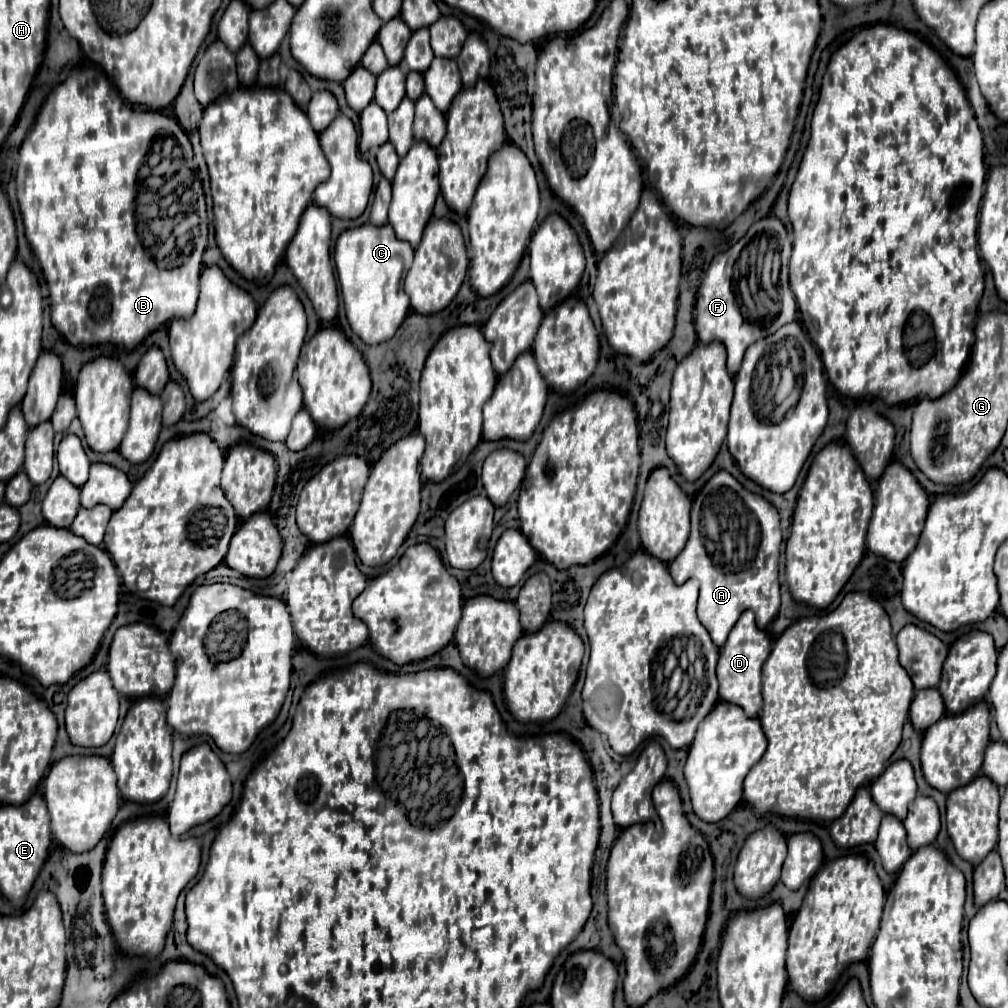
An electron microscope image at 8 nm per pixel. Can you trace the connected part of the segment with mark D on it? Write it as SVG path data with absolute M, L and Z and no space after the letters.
M745 610L733 630L729 632L727 642L719 650L719 662L717 662L717 678L719 678L719 696L727 702L733 702L745 710L749 718L757 718L759 710L763 706L761 696L761 666L767 660L771 652L771 634L757 626L755 614L751 610Z

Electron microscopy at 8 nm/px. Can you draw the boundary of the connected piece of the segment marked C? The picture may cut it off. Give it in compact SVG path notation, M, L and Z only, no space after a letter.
M365 222L357 228L343 230L335 242L335 266L339 274L341 294L351 330L365 344L379 344L397 332L403 318L409 314L409 298L401 288L401 279L414 259L414 249L399 240L389 224L375 228Z

